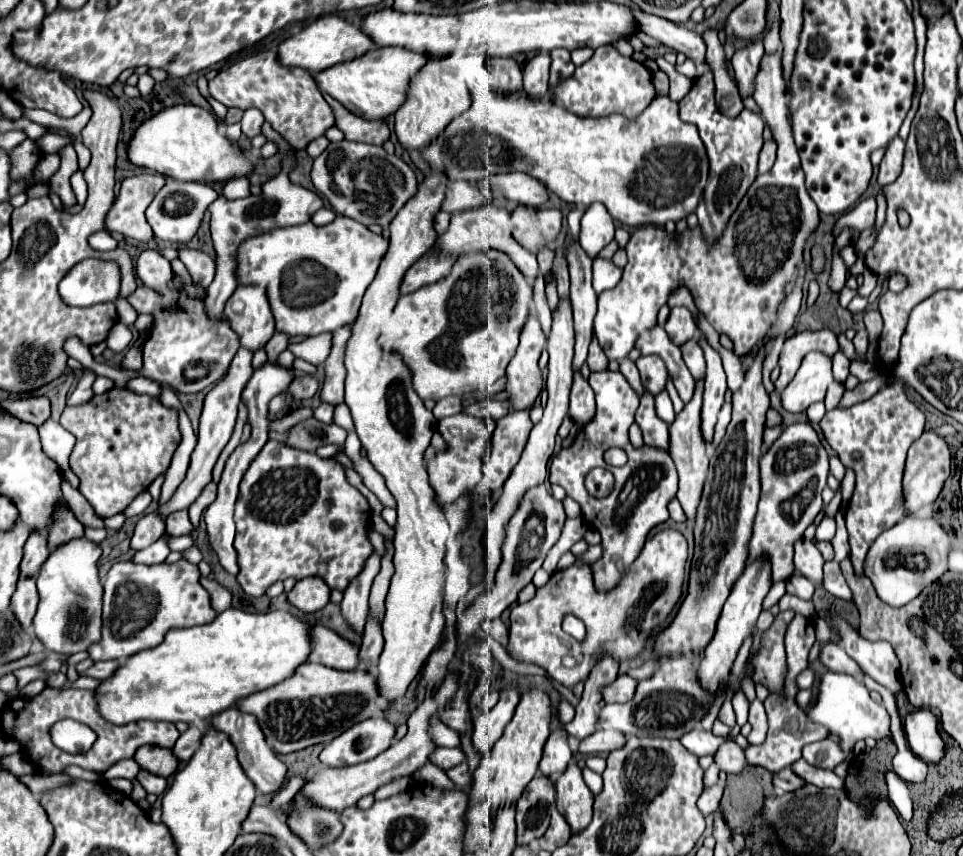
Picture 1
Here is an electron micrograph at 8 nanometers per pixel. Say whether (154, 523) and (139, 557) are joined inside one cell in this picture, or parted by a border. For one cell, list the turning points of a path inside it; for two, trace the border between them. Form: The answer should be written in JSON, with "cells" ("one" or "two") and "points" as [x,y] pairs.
{"cells":"two","points":[[132,552],[139,551],[140,549],[145,549],[146,547],[152,545],[152,543],[158,541],[158,539],[161,539],[161,536],[166,536]]}

